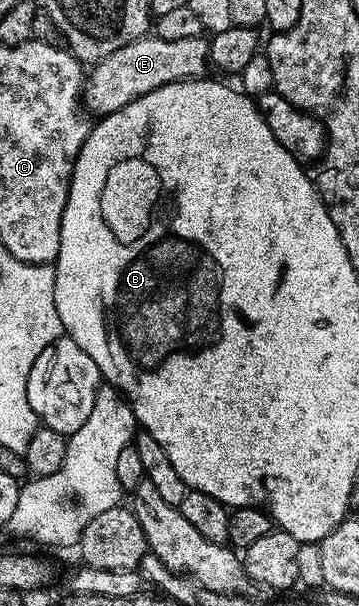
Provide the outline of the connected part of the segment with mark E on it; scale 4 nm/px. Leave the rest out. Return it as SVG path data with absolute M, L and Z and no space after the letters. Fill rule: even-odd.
M151 33L137 41L129 41L129 45L120 47L94 64L84 82L81 99L90 114L102 117L120 111L153 89L181 83L185 79L198 79L206 76L208 71L209 43L203 35L185 37L181 41L165 41Z

